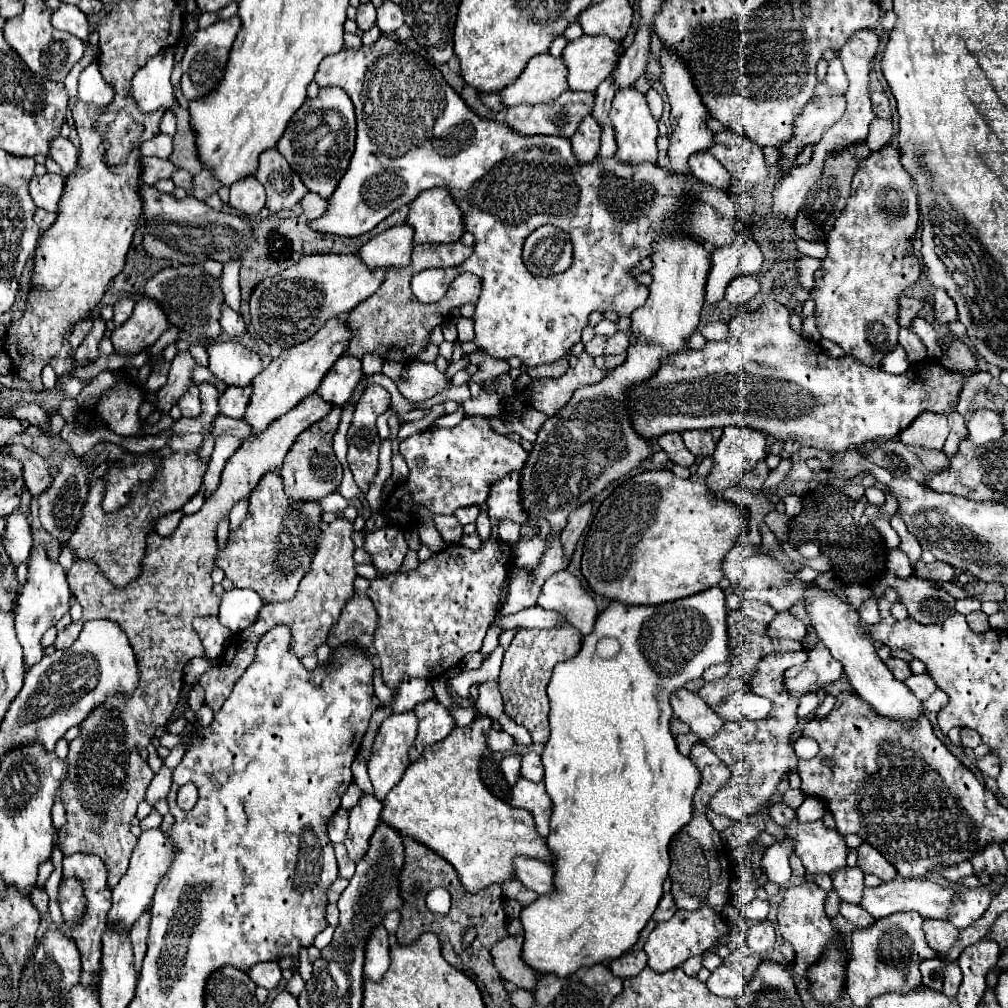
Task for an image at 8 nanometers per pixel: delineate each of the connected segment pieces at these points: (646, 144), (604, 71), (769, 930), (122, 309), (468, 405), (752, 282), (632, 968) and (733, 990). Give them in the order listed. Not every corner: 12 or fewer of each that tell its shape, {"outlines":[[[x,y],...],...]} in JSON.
{"outlines":[[[636,89],[614,95],[620,163],[658,161],[656,119]],[[608,35],[570,41],[562,59],[572,91],[594,93],[620,59]],[[764,919],[748,929],[748,947],[766,953],[774,947],[776,931]],[[122,297],[114,305],[114,325],[120,327],[132,313],[134,301]],[[480,391],[462,403],[466,415],[500,415],[496,391]],[[734,277],[724,299],[732,305],[748,303],[760,285],[754,277]],[[628,951],[608,967],[616,977],[638,975],[646,967],[644,951]],[[726,965],[706,981],[710,993],[736,999],[742,979]]]}

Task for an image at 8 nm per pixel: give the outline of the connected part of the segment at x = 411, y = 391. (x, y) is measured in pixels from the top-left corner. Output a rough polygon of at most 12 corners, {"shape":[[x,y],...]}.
{"shape":[[412,361],[396,385],[412,403],[426,401],[452,383],[434,363]]}

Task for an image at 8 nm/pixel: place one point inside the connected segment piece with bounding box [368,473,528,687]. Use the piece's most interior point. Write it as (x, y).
(428, 619)

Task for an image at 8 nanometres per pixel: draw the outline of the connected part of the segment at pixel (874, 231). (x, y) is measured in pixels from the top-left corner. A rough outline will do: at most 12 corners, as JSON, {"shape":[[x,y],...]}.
{"shape":[[898,149],[858,165],[824,239],[820,335],[862,363],[898,343],[922,277]]}

